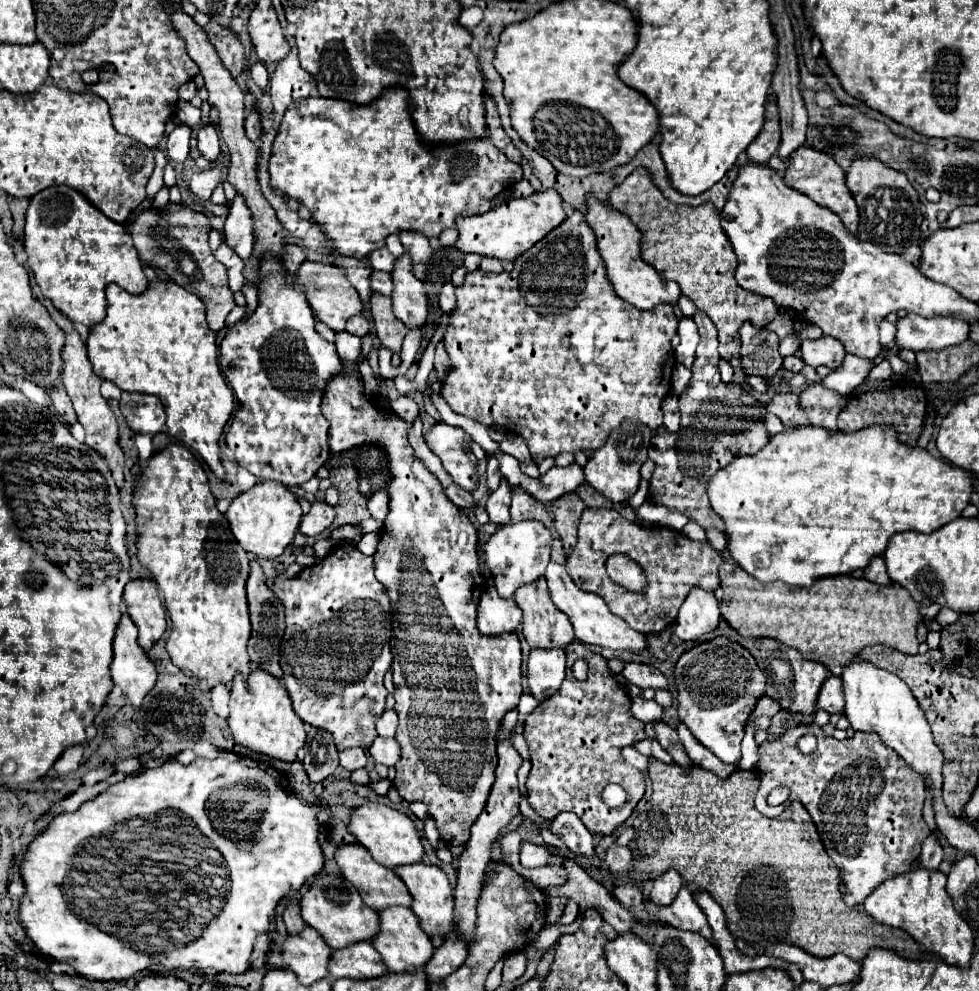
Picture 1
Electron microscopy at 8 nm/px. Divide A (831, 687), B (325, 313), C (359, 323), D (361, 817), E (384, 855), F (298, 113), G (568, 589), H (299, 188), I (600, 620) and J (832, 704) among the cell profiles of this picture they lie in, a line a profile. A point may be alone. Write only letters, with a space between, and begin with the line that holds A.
A J
B
C
D E
F H
G I

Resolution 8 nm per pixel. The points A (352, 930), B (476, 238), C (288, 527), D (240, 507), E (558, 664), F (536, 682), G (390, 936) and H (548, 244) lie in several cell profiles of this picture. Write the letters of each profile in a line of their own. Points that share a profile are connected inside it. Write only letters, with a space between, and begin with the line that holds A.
A
B
C D
E F
G
H

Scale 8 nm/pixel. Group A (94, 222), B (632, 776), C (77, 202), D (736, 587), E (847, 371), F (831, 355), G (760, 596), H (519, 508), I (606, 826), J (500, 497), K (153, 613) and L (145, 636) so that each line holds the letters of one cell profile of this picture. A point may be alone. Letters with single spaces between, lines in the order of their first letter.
A C
B I
D G
E
F
H
J
K L

